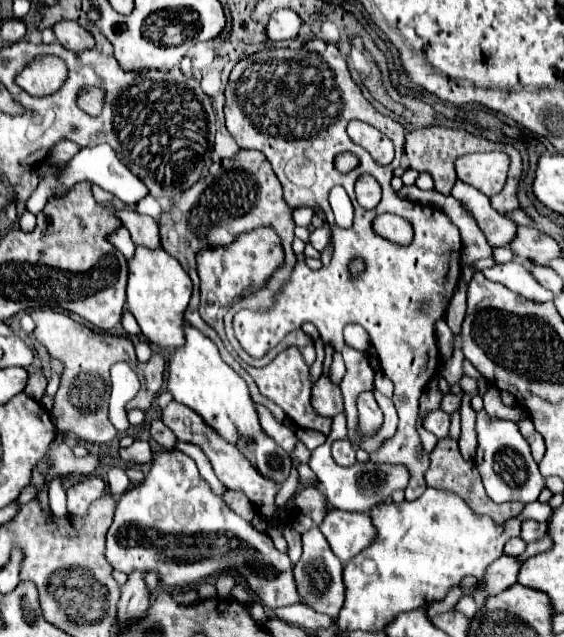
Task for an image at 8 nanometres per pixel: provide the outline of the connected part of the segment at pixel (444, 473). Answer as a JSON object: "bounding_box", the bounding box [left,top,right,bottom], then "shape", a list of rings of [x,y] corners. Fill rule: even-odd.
{"bounding_box":[426,436,524,520],"shape":[[[450,436],[438,440],[438,446],[436,450],[430,454],[430,468],[426,472],[426,484],[428,486],[436,486],[436,488],[446,488],[446,490],[454,490],[454,492],[460,492],[460,496],[468,502],[468,506],[478,512],[478,514],[486,514],[494,520],[508,520],[510,516],[518,516],[518,512],[522,512],[524,504],[518,504],[518,502],[504,502],[504,504],[496,504],[492,502],[482,484],[480,484],[480,476],[478,476],[478,470],[474,468],[472,462],[466,462],[462,456],[460,456],[460,448],[458,448],[458,440],[452,440]]]}

